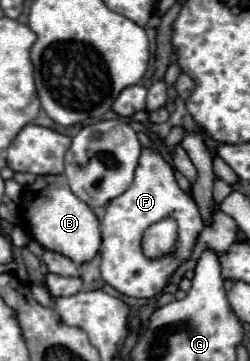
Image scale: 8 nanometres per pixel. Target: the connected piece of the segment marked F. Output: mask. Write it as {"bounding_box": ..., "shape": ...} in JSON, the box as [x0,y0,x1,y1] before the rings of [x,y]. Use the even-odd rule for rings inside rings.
{"bounding_box":[101,149,203,299],"shape":[[[143,149],[139,157],[139,167],[135,171],[133,185],[123,195],[109,201],[105,217],[101,219],[101,235],[103,235],[101,275],[121,295],[151,299],[163,291],[171,275],[177,271],[177,267],[191,257],[191,251],[197,243],[201,229],[203,229],[203,221],[201,221],[199,209],[193,197],[177,185],[171,163],[167,163],[159,151]],[[167,217],[175,219],[179,225],[175,249],[173,253],[161,259],[147,259],[141,247],[143,233],[149,225],[161,219],[167,219]]]}

